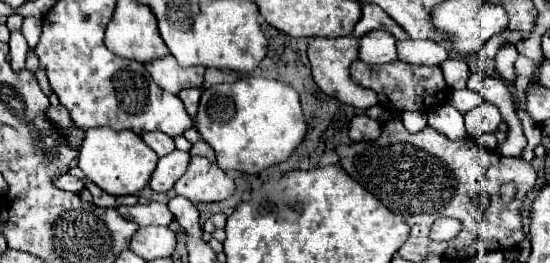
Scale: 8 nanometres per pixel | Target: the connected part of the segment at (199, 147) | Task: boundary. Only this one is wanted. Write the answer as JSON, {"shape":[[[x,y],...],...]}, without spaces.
{"shape":[[[200,138],[198,142],[192,144],[192,148],[190,148],[190,156],[206,156],[208,160],[214,160],[214,150]]]}

